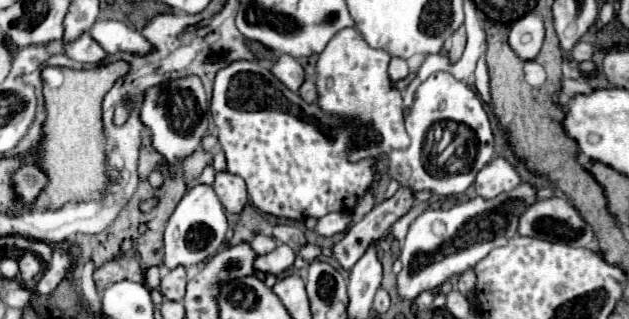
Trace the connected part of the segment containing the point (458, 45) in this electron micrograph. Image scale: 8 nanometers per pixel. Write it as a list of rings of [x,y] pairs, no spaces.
[[[461,26],[449,40],[449,60],[459,60],[465,48],[465,26]]]

